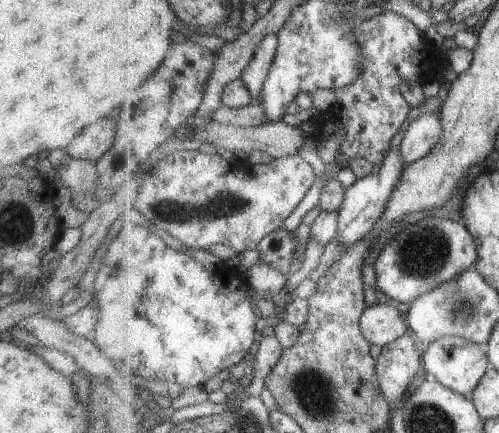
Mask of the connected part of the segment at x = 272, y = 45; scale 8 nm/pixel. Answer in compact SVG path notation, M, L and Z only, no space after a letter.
M266 35L257 46L251 63L244 69L242 78L256 103L257 97L262 95L265 80L272 68L278 50L278 35Z

